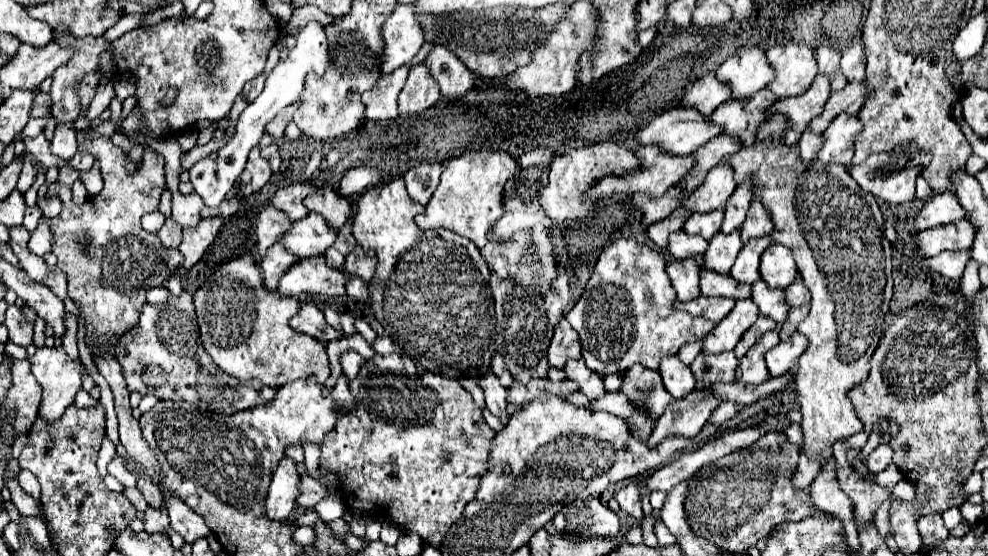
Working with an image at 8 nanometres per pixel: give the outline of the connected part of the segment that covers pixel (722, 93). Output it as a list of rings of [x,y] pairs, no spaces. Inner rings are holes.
[[[708,73],[700,81],[686,87],[686,97],[680,101],[680,105],[696,107],[698,111],[702,111],[702,115],[710,115],[728,99],[732,99],[728,83],[722,83],[716,73]]]

